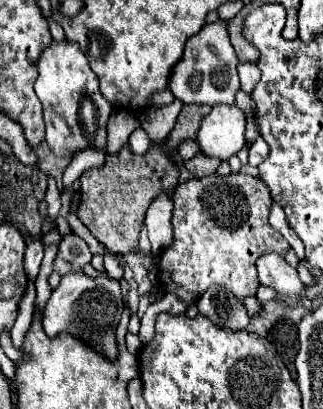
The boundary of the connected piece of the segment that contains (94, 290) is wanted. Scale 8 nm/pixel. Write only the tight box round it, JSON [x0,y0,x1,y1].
[43,272,123,364]

